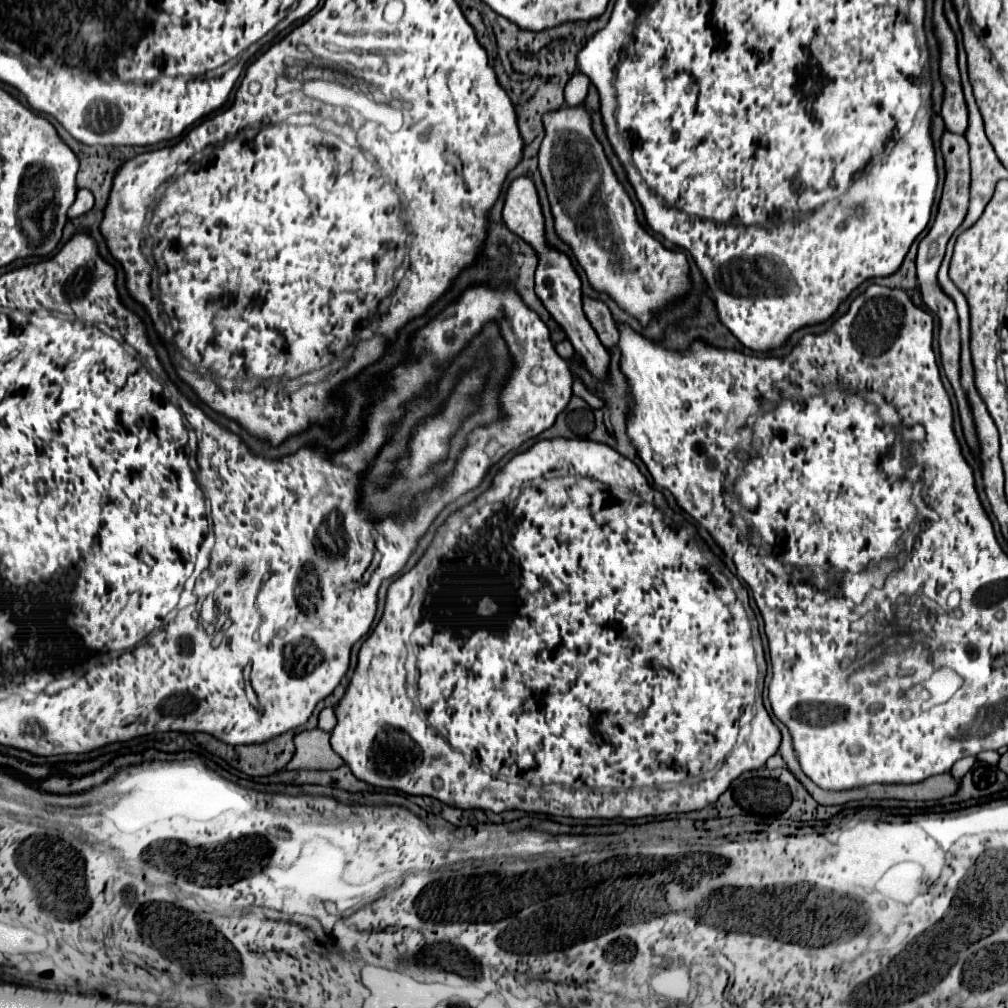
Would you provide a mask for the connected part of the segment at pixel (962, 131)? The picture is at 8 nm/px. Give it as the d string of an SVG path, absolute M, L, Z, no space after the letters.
M948 63L948 67L942 65L940 71L942 71L944 85L946 85L946 95L944 95L944 103L942 103L942 117L944 117L946 129L956 135L966 135L968 107L966 107L964 93L962 93L958 63L956 65Z

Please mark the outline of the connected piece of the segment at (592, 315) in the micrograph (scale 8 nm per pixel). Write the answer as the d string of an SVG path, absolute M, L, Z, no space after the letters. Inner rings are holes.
M584 297L582 299L582 305L584 305L584 313L588 317L588 321L592 323L592 327L596 329L600 341L606 345L606 347L614 347L618 343L618 329L616 329L616 323L610 315L610 309L606 307L604 301L600 299L592 299L592 297Z

